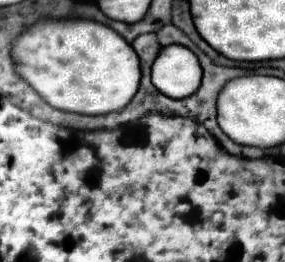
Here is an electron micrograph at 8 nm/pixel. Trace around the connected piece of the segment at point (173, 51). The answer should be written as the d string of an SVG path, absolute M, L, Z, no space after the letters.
M179 44L161 48L151 70L153 86L173 100L193 96L201 86L203 70L197 56L189 48Z

